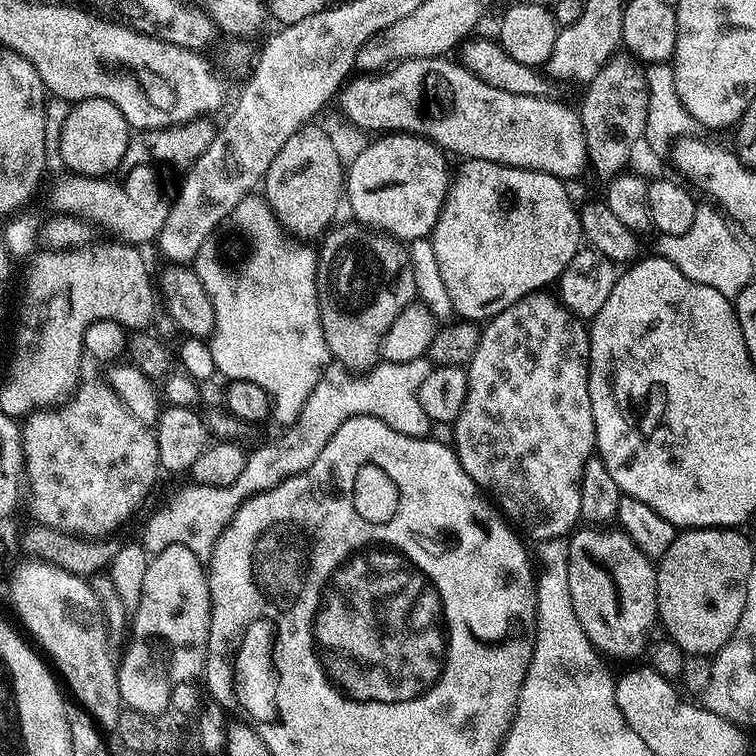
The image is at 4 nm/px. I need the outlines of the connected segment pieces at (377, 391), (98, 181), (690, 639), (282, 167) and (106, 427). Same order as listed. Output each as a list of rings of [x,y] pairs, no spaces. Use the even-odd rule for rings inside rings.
[[[424,358],[401,364],[380,362],[362,375],[353,374],[343,364],[329,363],[318,386],[310,390],[310,398],[306,406],[302,406],[302,414],[291,427],[290,432],[296,437],[289,444],[264,444],[261,448],[251,449],[242,475],[231,486],[185,483],[185,488],[178,489],[145,522],[142,538],[145,551],[155,554],[166,550],[166,546],[186,546],[186,550],[191,550],[199,560],[211,560],[222,530],[226,530],[236,511],[252,496],[269,492],[283,480],[291,480],[310,470],[310,466],[314,466],[314,458],[322,454],[326,442],[330,442],[338,426],[350,418],[373,416],[386,422],[386,426],[398,430],[398,434],[414,438],[427,437],[431,433],[433,421],[429,420],[426,410],[422,410],[422,402],[418,402],[418,386],[426,382],[429,371],[429,361]]]
[[[150,164],[131,168],[125,184],[96,174],[64,174],[52,188],[52,208],[57,213],[80,217],[96,228],[105,228],[112,235],[109,237],[129,246],[144,246],[147,240],[157,239],[169,212],[169,197],[164,197],[160,176],[155,171]]]
[[[689,528],[681,531],[674,538],[674,542],[670,542],[670,550],[666,550],[666,554],[662,554],[656,569],[656,614],[662,626],[666,626],[668,631],[668,639],[675,642],[687,655],[690,656],[706,656],[713,657],[717,652],[722,650],[722,646],[726,646],[726,642],[734,634],[734,630],[738,626],[738,622],[742,618],[742,610],[746,606],[746,586],[750,578],[750,570],[754,566],[752,560],[752,544],[746,537],[736,528]]]
[[[309,122],[290,135],[262,181],[263,199],[277,220],[286,232],[306,242],[311,241],[311,236],[320,238],[329,231],[346,192],[346,168],[340,165],[340,152],[316,124]]]
[[[103,379],[86,380],[59,407],[41,408],[23,421],[24,480],[32,491],[26,504],[35,523],[72,536],[108,538],[143,506],[162,469],[155,431],[138,422]]]

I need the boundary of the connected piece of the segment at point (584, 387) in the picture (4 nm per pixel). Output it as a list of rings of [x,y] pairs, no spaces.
[[[541,290],[524,296],[514,302],[506,310],[502,310],[483,325],[478,351],[468,363],[468,389],[466,402],[462,402],[462,410],[454,422],[454,439],[452,441],[459,464],[471,480],[479,485],[499,508],[499,511],[527,538],[535,542],[561,539],[569,535],[579,523],[581,512],[581,478],[585,464],[595,453],[596,431],[594,430],[594,414],[590,406],[590,390],[588,389],[588,359],[590,358],[590,332],[585,321],[574,315],[565,304],[560,303],[551,291]]]

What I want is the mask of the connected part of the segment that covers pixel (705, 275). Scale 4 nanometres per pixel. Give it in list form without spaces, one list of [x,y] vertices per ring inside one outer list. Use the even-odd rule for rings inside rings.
[[[697,207],[694,226],[681,236],[657,235],[655,255],[669,260],[686,278],[702,286],[718,290],[718,294],[735,298],[748,284],[753,283],[752,256],[744,244],[728,229],[729,221],[715,207]]]

